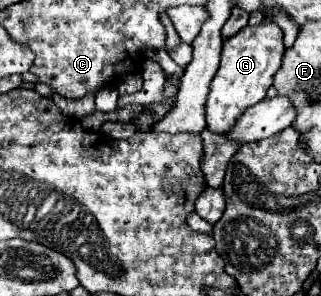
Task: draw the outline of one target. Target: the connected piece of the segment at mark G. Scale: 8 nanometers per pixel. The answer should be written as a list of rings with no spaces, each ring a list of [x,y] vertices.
[[[270,20],[254,28],[242,28],[238,34],[224,40],[220,68],[210,82],[210,96],[206,100],[206,124],[212,132],[226,134],[248,106],[254,106],[266,96],[272,86],[272,76],[282,66],[282,54],[284,34]]]

